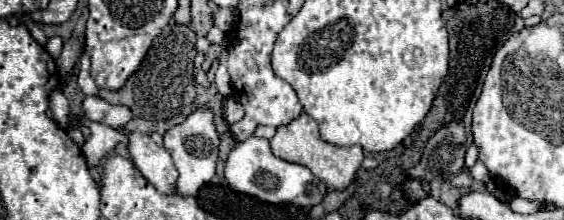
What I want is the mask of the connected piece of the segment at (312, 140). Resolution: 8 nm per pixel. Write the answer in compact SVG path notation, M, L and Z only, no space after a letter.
M305 112L299 118L295 118L291 124L277 128L277 134L271 138L271 152L281 160L309 168L313 172L313 176L319 178L329 190L345 190L353 182L355 172L359 170L359 166L365 158L363 150L359 146L339 148L339 146L323 142L317 132L317 122L313 118L309 118Z

